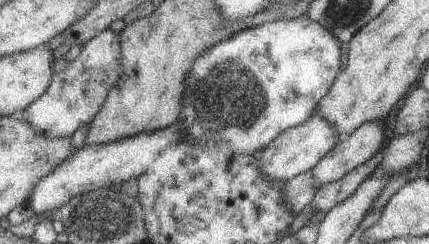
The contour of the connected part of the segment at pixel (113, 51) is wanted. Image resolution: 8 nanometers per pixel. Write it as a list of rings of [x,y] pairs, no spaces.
[[[110,29],[104,30],[85,43],[80,55],[66,69],[52,76],[45,94],[24,109],[23,120],[38,133],[49,138],[72,136],[77,128],[91,123],[101,110],[110,88],[117,82],[121,70],[119,37]]]

